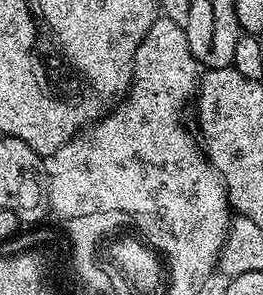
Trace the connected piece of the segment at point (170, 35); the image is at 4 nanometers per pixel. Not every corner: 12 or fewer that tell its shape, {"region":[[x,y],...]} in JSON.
{"region":[[160,16],[108,114],[46,158],[51,207],[137,217],[211,279],[228,190],[184,109],[202,67]]}

